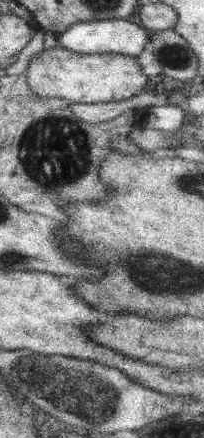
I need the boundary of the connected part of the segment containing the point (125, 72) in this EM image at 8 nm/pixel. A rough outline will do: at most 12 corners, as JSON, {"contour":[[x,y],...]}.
{"contour":[[37,53],[24,74],[37,97],[121,101],[147,83],[135,57]]}

